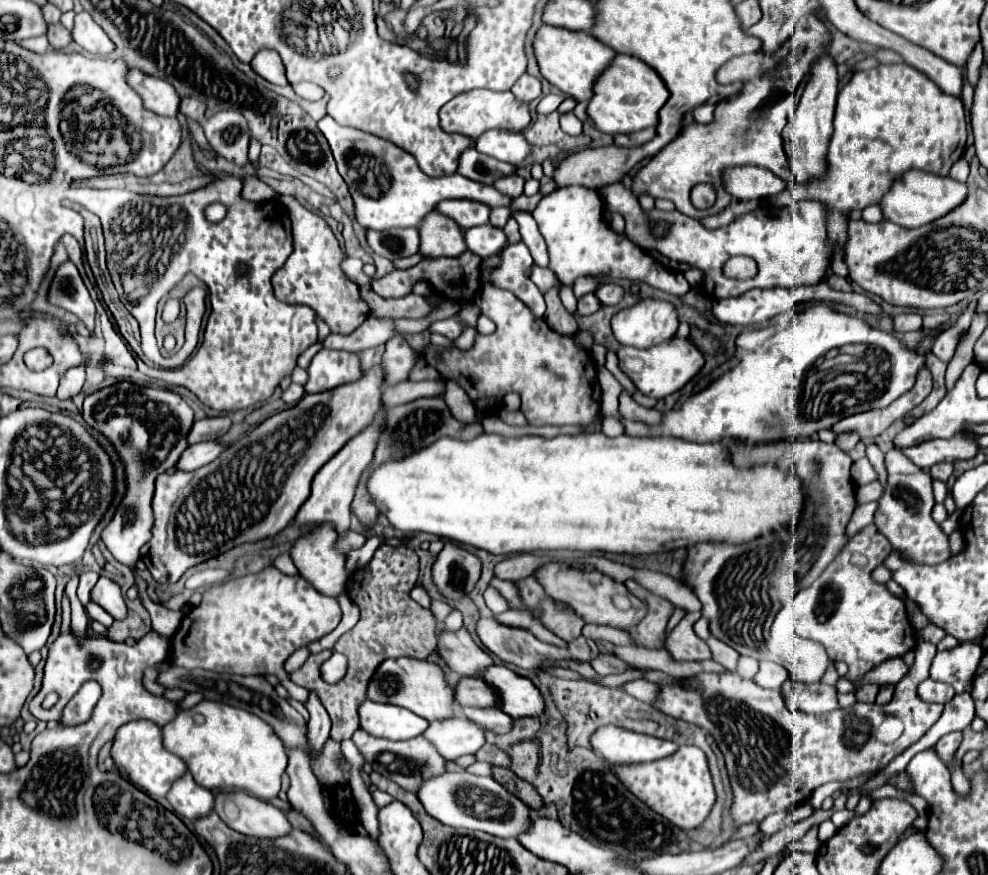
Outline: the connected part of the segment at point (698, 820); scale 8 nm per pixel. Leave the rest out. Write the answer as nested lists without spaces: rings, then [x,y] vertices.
[[[693,745],[679,747],[675,755],[659,759],[655,763],[613,767],[613,771],[619,775],[619,779],[623,779],[623,783],[627,783],[627,789],[631,793],[643,799],[643,803],[647,803],[653,811],[659,811],[659,815],[667,817],[671,823],[683,829],[697,829],[699,825],[703,825],[717,801],[707,757],[699,747]]]

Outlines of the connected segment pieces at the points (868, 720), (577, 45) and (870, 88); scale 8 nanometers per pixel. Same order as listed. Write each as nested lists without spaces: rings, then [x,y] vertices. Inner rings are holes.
[[[919,643],[915,647],[913,665],[895,685],[893,699],[885,705],[855,701],[853,707],[821,715],[787,711],[781,689],[763,689],[751,679],[741,679],[735,671],[725,671],[697,673],[689,679],[675,679],[673,683],[659,685],[653,707],[675,719],[699,725],[715,737],[725,755],[733,787],[733,819],[735,825],[743,825],[749,821],[763,821],[769,813],[807,801],[823,783],[849,781],[865,773],[879,772],[891,759],[919,741],[943,711],[943,705],[925,703],[917,695],[917,685],[929,677],[933,657],[935,645]],[[885,717],[899,717],[905,725],[901,737],[889,745],[875,737],[877,725],[881,725]]]
[[[543,25],[533,41],[535,57],[541,69],[541,75],[561,89],[565,95],[573,97],[575,101],[589,101],[593,97],[593,85],[599,79],[599,75],[611,65],[615,59],[615,51],[607,45],[603,45],[599,39],[595,39],[591,33],[585,31],[567,31],[551,25]]]
[[[907,63],[877,65],[867,71],[857,71],[851,77],[851,81],[839,91],[833,127],[835,129],[825,157],[827,171],[821,177],[811,177],[805,183],[791,183],[779,195],[779,203],[793,205],[795,201],[803,201],[803,199],[815,199],[827,203],[831,207],[829,235],[837,243],[843,243],[847,239],[845,227],[851,209],[865,209],[869,205],[877,205],[905,171],[921,169],[941,177],[949,175],[953,163],[963,157],[965,143],[967,143],[965,111],[961,99],[955,99],[939,91],[939,87],[927,75],[923,75],[921,71],[917,71]]]

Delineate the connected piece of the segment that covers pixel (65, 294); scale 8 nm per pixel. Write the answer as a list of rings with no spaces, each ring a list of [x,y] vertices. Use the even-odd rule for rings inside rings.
[[[63,261],[57,267],[47,299],[51,305],[57,305],[65,311],[75,313],[93,335],[93,331],[95,331],[95,305],[93,305],[93,299],[85,287],[77,267],[73,265],[73,261]]]

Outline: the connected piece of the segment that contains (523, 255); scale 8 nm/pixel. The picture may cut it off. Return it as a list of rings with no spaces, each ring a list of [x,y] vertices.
[[[525,243],[507,245],[501,253],[501,263],[493,267],[481,265],[481,285],[495,285],[499,289],[507,289],[515,293],[531,311],[535,317],[545,315],[545,299],[543,293],[535,283],[531,283],[527,271],[533,265],[533,257],[527,251]]]

